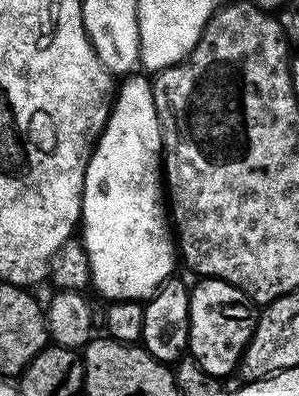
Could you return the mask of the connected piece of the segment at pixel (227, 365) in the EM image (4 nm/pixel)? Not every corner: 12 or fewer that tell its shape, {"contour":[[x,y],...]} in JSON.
{"contour":[[201,278],[189,291],[188,353],[225,380],[259,315],[239,288]]}

